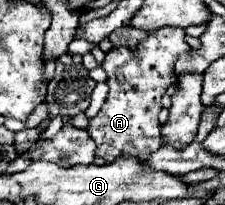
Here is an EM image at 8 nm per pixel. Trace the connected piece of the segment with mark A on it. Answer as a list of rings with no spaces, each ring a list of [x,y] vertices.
[[[165,27],[153,32],[147,40],[137,44],[137,54],[131,54],[129,48],[115,48],[111,50],[103,60],[103,70],[107,72],[107,86],[109,94],[99,110],[99,114],[89,122],[87,132],[97,144],[97,156],[105,158],[107,162],[117,160],[119,156],[135,156],[137,160],[147,160],[151,152],[161,148],[161,124],[157,120],[157,114],[161,110],[161,96],[163,92],[177,80],[173,72],[173,64],[181,52],[187,52],[189,46],[185,42],[185,30],[183,28]]]

